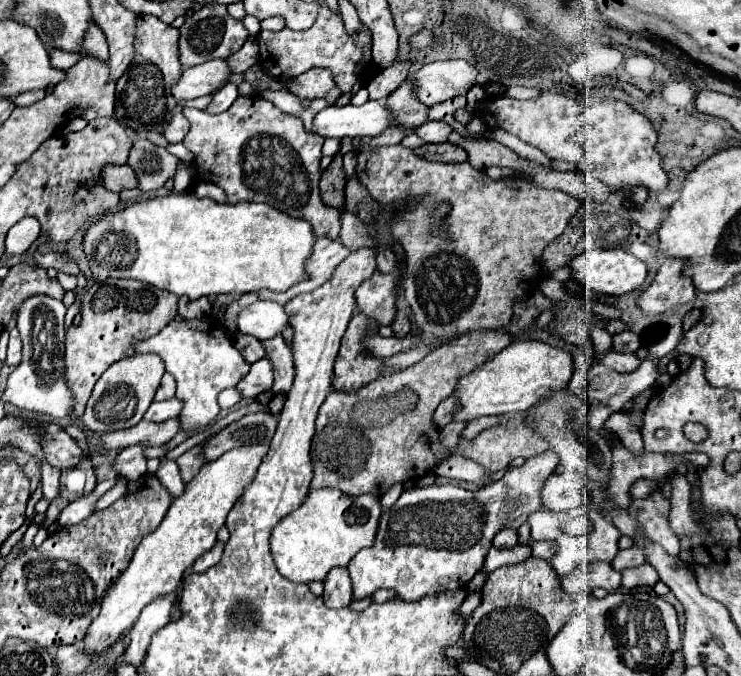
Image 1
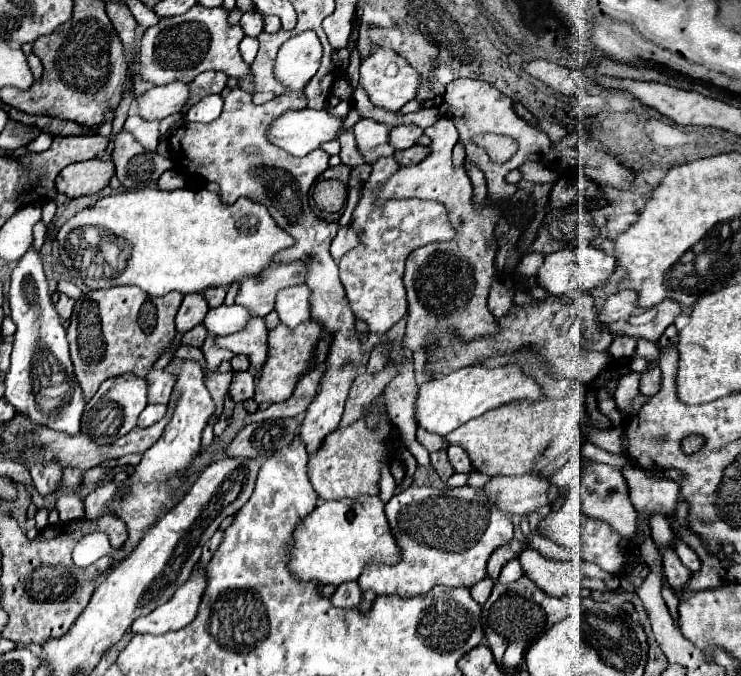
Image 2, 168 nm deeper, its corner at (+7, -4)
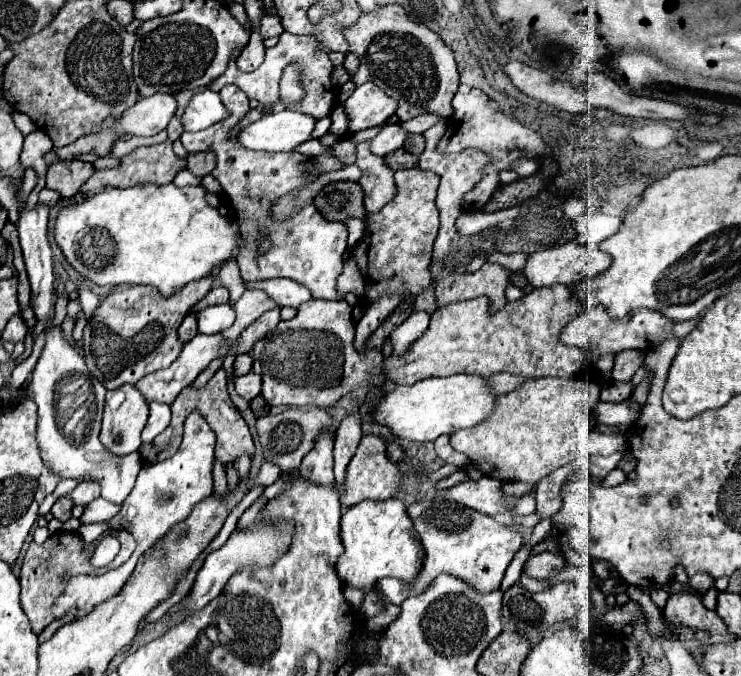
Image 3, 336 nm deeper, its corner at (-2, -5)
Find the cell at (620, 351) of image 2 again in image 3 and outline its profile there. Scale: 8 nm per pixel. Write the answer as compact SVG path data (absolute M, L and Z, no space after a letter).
M625 350L615 356L615 368L613 368L613 380L619 382L629 382L633 374L641 368L643 364L643 352L637 350Z

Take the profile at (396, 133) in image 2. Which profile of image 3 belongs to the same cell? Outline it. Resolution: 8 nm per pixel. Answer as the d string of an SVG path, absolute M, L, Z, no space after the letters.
M385 124L379 134L371 140L371 152L375 156L385 156L397 148L401 148L405 142L405 130L399 124Z

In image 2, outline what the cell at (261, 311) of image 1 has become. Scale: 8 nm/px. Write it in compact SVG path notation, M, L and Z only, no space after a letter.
M220 305L206 313L204 325L214 335L232 335L242 331L242 327L250 323L250 319L250 311L246 311L246 307L242 305Z

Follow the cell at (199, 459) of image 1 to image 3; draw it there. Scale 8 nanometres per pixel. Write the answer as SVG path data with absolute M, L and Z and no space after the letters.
M111 530L111 534L117 534L119 542L121 542L121 550L117 554L117 558L107 566L107 568L93 568L91 566L91 556L97 545L97 541L94 543L85 544L81 540L79 534L53 534L49 536L49 540L45 544L35 544L31 542L29 548L27 548L27 554L25 554L25 562L23 562L23 568L21 568L21 576L19 576L19 582L21 582L21 606L27 614L27 618L31 620L31 626L33 626L33 632L35 634L41 634L43 628L53 620L53 614L51 614L51 606L55 602L55 598L59 594L63 594L67 582L71 576L77 576L77 574L105 574L117 566L121 566L129 556L131 552L135 550L135 540L131 538L129 532L125 530Z

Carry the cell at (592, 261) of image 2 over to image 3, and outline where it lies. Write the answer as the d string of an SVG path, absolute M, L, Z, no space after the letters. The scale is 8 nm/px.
M565 242L565 244L551 246L551 248L545 248L545 250L539 250L539 252L533 252L531 256L527 256L523 274L533 288L543 288L543 286L553 286L553 284L575 286L585 278L601 274L609 264L611 264L611 256L607 256L605 252L593 250L593 248L583 248L577 242Z

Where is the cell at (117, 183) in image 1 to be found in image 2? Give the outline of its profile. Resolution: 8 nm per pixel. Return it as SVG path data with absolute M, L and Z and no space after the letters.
M92 159L92 161L74 163L62 169L62 173L56 179L56 187L68 199L82 197L82 195L94 195L110 183L114 171L116 167L110 159L108 161Z

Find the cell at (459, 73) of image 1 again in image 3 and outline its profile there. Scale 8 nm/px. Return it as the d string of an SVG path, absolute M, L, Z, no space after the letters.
M367 82L355 88L355 92L345 100L343 108L347 116L347 134L355 134L365 128L381 126L395 114L397 102L375 84Z

